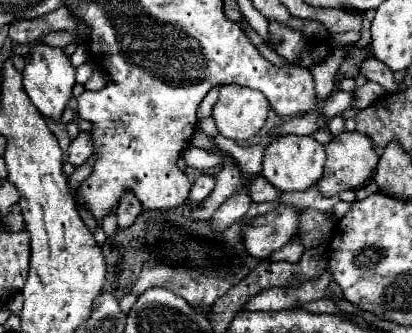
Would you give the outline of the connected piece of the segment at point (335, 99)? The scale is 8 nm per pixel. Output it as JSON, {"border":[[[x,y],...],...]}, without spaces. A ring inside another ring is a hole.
{"border":[[[335,92],[325,100],[323,116],[325,116],[325,120],[329,120],[335,114],[339,114],[339,112],[351,108],[351,106],[353,106],[353,94],[351,92]]]}

